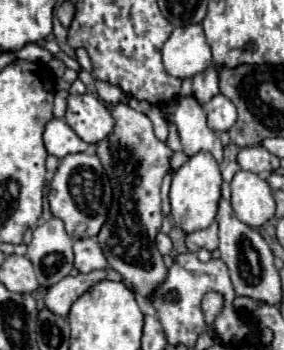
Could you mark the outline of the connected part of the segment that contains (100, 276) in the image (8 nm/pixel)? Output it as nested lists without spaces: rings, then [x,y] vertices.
[[[94,270],[88,274],[78,274],[78,276],[66,276],[62,278],[58,284],[50,286],[46,296],[44,296],[44,304],[54,310],[54,314],[58,316],[66,316],[70,306],[74,304],[76,298],[80,298],[92,284],[102,282],[102,280],[122,280],[122,276],[116,270]]]

